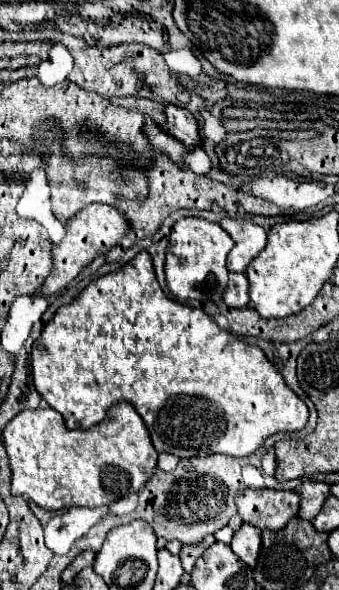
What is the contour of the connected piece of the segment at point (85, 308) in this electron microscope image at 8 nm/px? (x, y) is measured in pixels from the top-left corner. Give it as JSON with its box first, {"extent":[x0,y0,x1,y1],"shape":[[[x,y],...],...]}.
{"extent":[30,250,308,458],"shape":[[[146,250],[134,258],[136,264],[128,262],[118,272],[100,276],[76,300],[58,308],[34,342],[30,354],[34,386],[48,406],[64,416],[68,430],[94,426],[120,400],[130,402],[142,416],[154,448],[178,458],[198,454],[250,456],[268,436],[302,430],[308,422],[308,408],[286,386],[282,374],[264,358],[264,352],[218,328],[204,310],[170,300],[156,280]]]}

